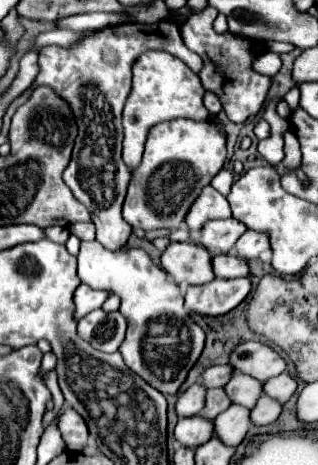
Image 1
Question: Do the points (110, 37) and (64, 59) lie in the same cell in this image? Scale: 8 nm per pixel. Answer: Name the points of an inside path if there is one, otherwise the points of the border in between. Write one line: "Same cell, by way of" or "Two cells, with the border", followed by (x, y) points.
Same cell, by way of (77, 64)

